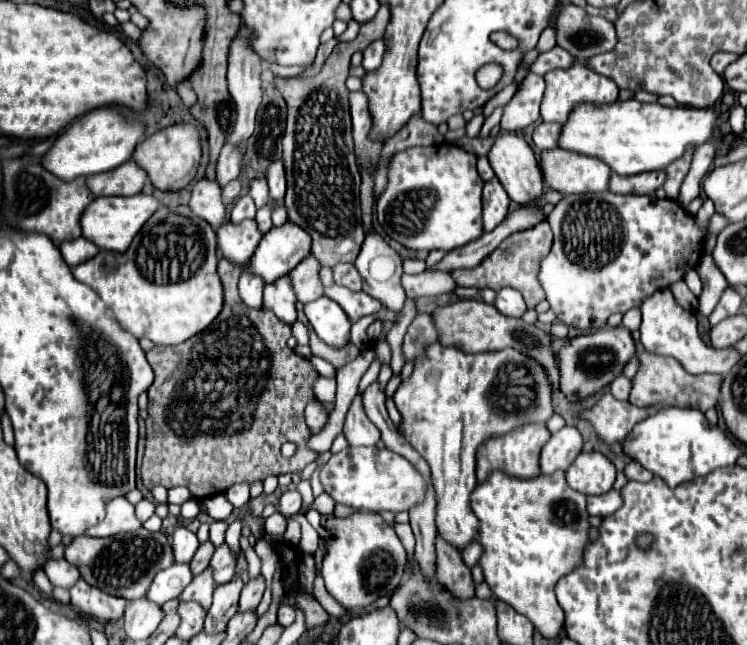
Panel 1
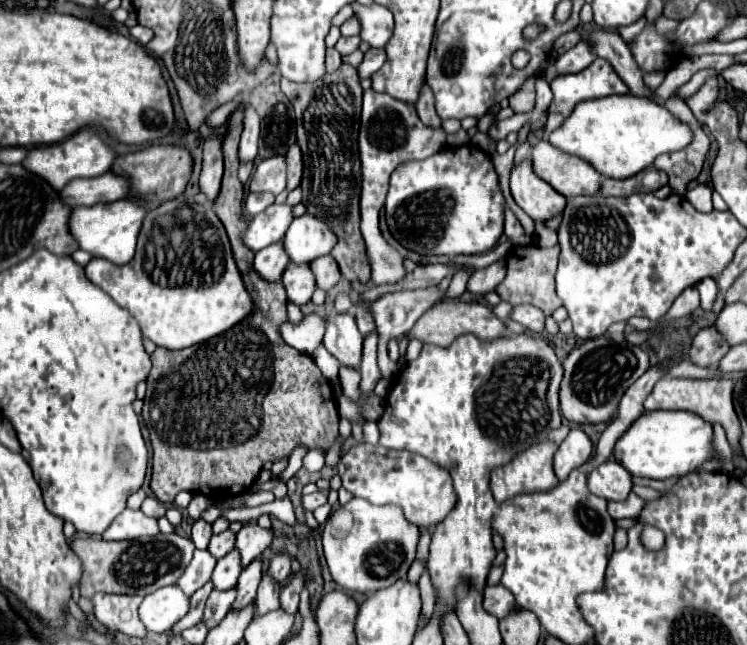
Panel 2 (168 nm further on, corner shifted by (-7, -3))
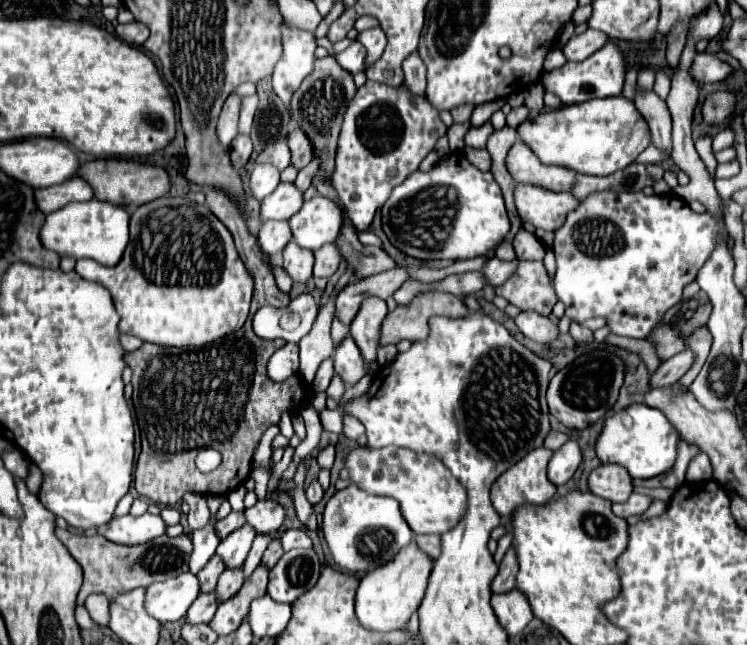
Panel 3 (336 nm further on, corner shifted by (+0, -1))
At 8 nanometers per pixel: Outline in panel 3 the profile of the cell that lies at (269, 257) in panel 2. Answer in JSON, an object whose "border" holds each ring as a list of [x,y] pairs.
{"border":[[[269,221],[261,227],[257,239],[259,239],[261,251],[265,251],[267,255],[277,255],[291,241],[289,223],[287,221]]]}

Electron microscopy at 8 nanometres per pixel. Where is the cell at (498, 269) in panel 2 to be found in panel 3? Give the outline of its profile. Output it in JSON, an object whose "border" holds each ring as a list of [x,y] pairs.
{"border":[[[493,257],[493,259],[489,259],[489,261],[483,265],[481,273],[483,273],[487,285],[497,287],[497,285],[503,285],[503,283],[509,279],[509,275],[515,271],[517,263],[519,263],[517,259],[515,259],[515,261],[499,261],[497,257]]]}

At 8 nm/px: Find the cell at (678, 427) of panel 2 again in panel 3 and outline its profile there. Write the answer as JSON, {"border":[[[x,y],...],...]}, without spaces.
{"border":[[[643,403],[629,405],[605,419],[605,427],[597,439],[597,457],[601,463],[623,465],[633,479],[651,479],[669,471],[677,459],[679,433],[665,413]]]}

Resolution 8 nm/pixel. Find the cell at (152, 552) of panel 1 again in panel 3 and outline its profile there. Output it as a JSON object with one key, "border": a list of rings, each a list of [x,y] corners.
{"border":[[[57,529],[57,537],[83,567],[83,585],[77,597],[77,605],[83,605],[91,593],[103,593],[109,599],[117,597],[123,591],[135,587],[147,587],[155,581],[165,581],[177,577],[189,569],[187,561],[191,555],[191,539],[187,535],[167,537],[161,535],[145,545],[117,545],[107,541],[103,535],[73,535],[67,529]]]}

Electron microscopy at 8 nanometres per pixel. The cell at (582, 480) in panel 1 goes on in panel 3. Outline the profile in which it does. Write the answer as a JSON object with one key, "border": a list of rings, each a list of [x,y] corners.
{"border":[[[613,463],[613,465],[599,465],[589,475],[589,489],[607,501],[623,503],[633,493],[631,475],[625,467]]]}

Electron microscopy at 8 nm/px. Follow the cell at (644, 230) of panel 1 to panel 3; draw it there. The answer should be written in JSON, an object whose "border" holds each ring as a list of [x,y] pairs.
{"border":[[[593,193],[585,197],[577,209],[567,213],[565,223],[555,231],[553,253],[557,259],[557,271],[553,277],[553,289],[557,299],[565,303],[565,315],[573,323],[581,325],[587,319],[605,317],[611,321],[611,331],[615,335],[645,339],[665,311],[679,303],[683,287],[695,281],[701,265],[705,265],[723,237],[727,237],[727,227],[719,217],[713,217],[707,211],[695,213],[675,193]]]}

